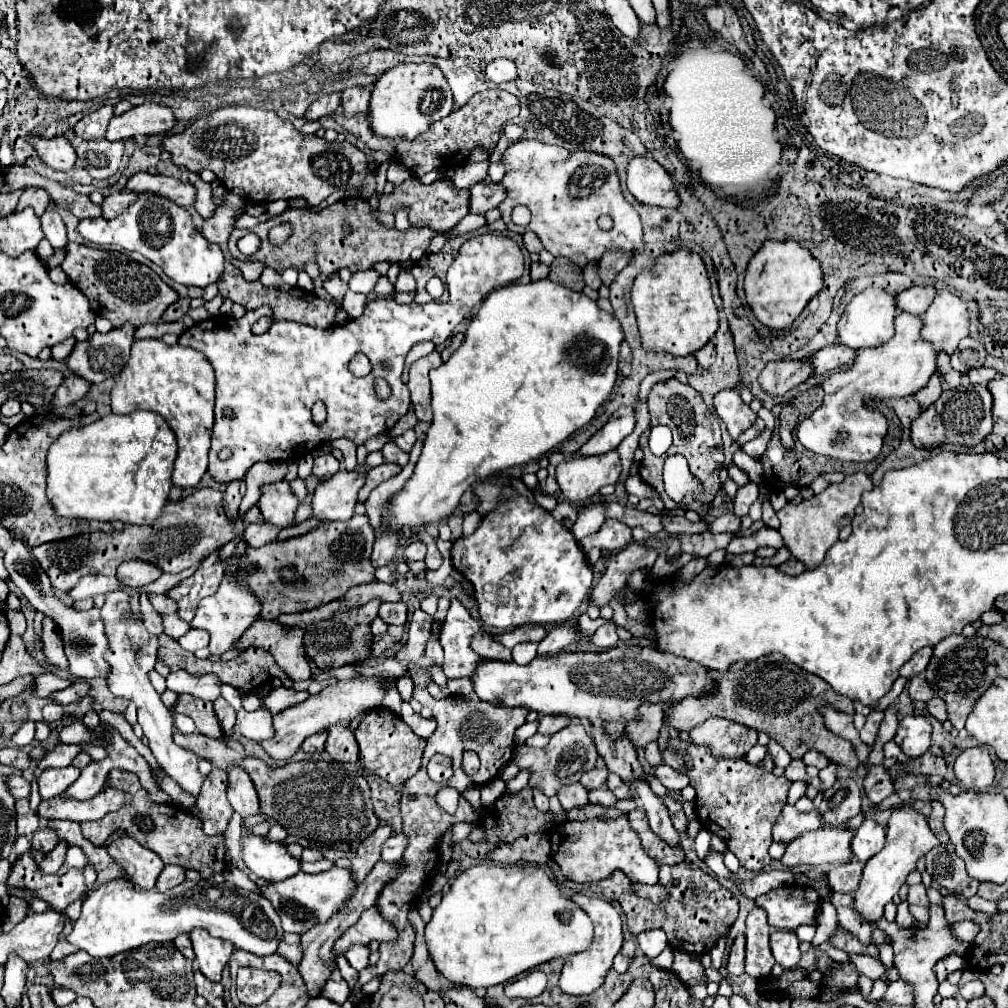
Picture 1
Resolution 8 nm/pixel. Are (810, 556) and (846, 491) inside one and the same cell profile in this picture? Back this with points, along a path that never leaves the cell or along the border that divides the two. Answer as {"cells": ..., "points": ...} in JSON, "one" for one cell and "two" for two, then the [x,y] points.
{"cells":"one","points":[[816,523]]}

